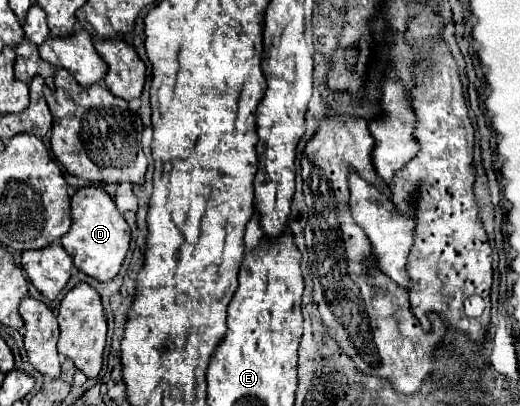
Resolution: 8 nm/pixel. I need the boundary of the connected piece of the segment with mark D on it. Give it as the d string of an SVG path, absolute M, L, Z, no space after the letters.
M82 187L72 197L72 227L70 233L62 237L60 245L74 259L74 265L80 271L100 283L108 283L118 275L128 253L130 227L102 187Z

